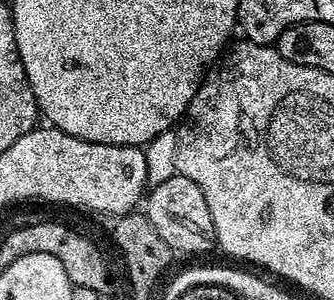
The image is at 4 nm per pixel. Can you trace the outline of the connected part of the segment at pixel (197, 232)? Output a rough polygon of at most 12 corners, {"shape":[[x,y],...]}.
{"shape":[[179,172],[148,190],[143,212],[178,254],[217,245],[199,183]]}

